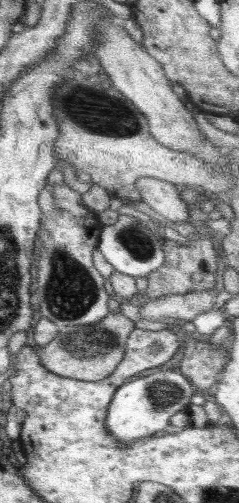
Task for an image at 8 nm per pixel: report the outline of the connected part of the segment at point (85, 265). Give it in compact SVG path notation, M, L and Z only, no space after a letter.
M65 182L61 186L54 186L53 195L60 207L59 214L48 217L41 216L39 224L39 230L42 227L42 244L40 244L40 256L38 257L38 287L34 293L40 308L36 314L37 317L44 317L52 321L60 330L66 326L89 326L108 316L110 313L108 303L110 299L113 299L108 295L108 291L104 287L105 281L92 262L92 253L100 241L99 235L103 225L99 221L98 215L83 206L81 195L72 190Z

